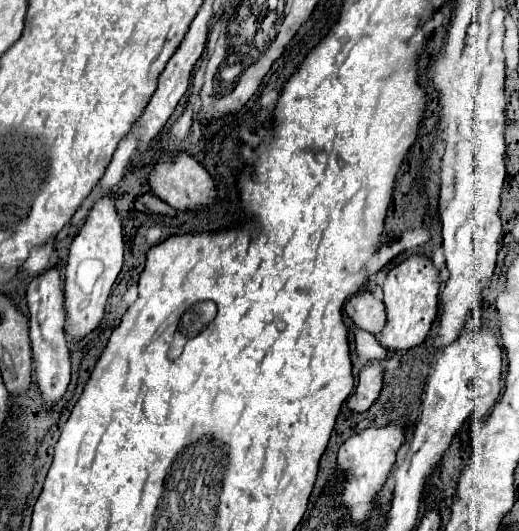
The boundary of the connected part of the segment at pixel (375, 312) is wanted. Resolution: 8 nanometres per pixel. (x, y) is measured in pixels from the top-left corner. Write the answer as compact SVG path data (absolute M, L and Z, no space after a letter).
M362 292L348 300L346 314L354 320L354 324L370 334L380 334L386 326L386 312L384 304L376 300L370 292Z

